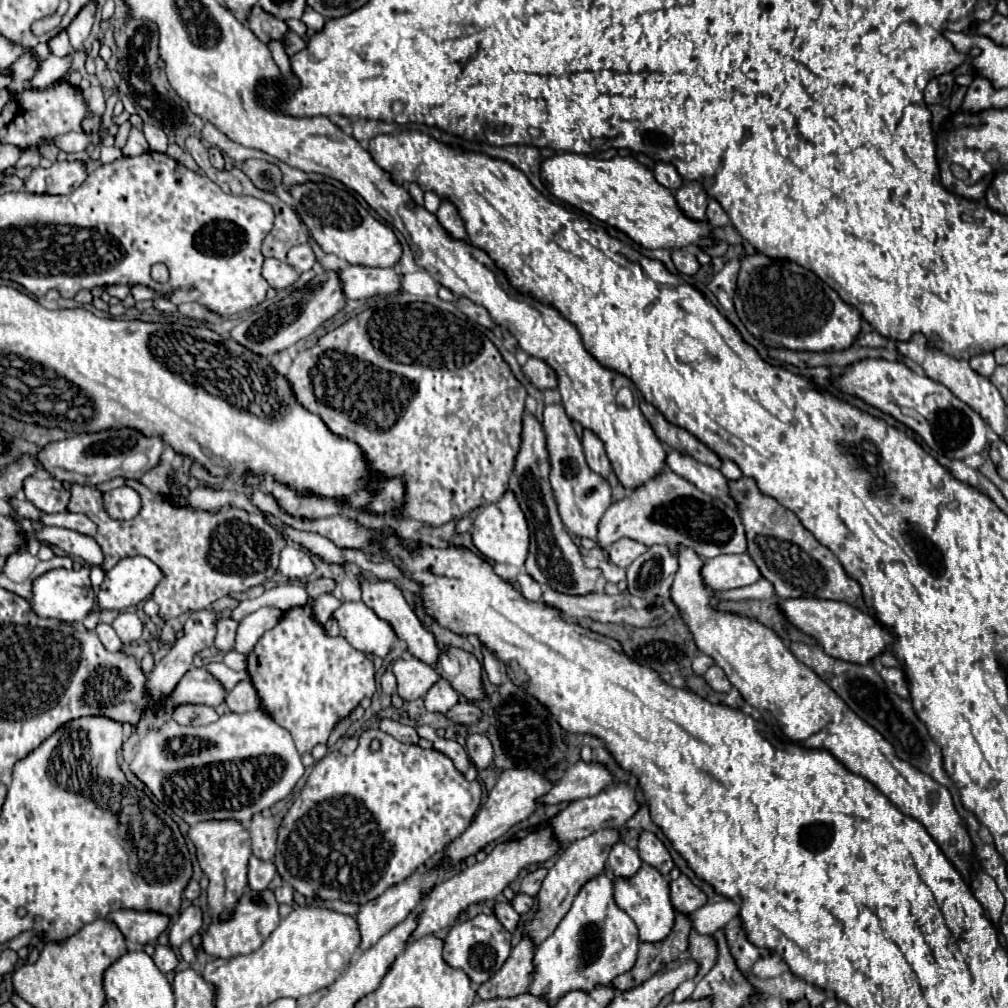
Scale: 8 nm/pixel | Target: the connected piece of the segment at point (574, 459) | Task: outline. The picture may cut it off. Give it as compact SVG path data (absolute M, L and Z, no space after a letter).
M552 404L544 408L542 426L546 434L546 450L548 450L548 464L550 464L550 486L554 492L560 520L564 522L570 534L576 534L580 538L590 538L596 542L598 522L606 512L608 504L612 504L610 484L600 474L592 472L590 466L586 464L582 442L576 436L562 404Z

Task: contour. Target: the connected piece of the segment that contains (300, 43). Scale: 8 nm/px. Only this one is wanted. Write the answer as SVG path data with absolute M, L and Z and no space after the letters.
M288 32L288 36L286 36L286 40L288 40L288 46L286 46L286 52L290 54L290 56L294 56L296 52L300 52L300 50L304 50L306 48L306 42L296 34L296 32Z

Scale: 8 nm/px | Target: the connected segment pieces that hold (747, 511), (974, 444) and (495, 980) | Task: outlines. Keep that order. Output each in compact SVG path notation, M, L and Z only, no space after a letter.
M738 478L728 480L730 498L736 502L742 524L746 528L748 538L748 554L758 566L760 574L768 578L778 598L828 598L828 600L842 600L854 604L856 598L862 594L860 584L852 580L838 558L822 546L798 520L798 516L780 506L772 496L766 496L758 490L754 478Z
M864 358L850 364L838 378L832 378L830 384L844 394L858 396L880 412L890 414L894 420L912 428L930 446L930 450L948 458L962 460L982 452L988 446L986 422L968 404L958 400L944 384L916 374L904 362Z
M522 940L508 956L504 966L484 984L478 986L476 994L480 1000L490 998L514 998L528 990L532 982L532 956L534 948L528 940Z

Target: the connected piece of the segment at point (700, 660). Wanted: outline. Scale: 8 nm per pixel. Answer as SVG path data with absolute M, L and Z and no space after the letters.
M700 654L696 660L694 660L694 664L692 664L692 670L694 670L694 674L698 674L698 676L702 676L710 666L714 666L714 660L710 658L710 656L706 656L706 654Z

